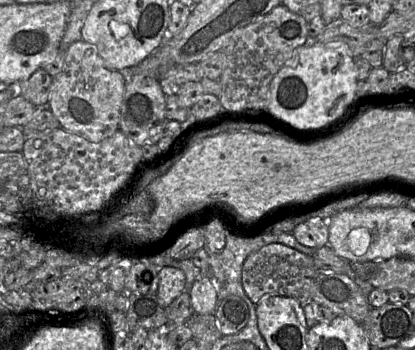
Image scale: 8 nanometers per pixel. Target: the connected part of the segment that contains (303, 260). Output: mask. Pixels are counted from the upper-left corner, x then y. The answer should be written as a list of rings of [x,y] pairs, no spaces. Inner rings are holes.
[[[281,243],[266,245],[251,253],[242,266],[242,285],[254,304],[265,295],[293,297],[302,308],[313,301],[313,283],[319,271],[312,255],[306,255]]]

